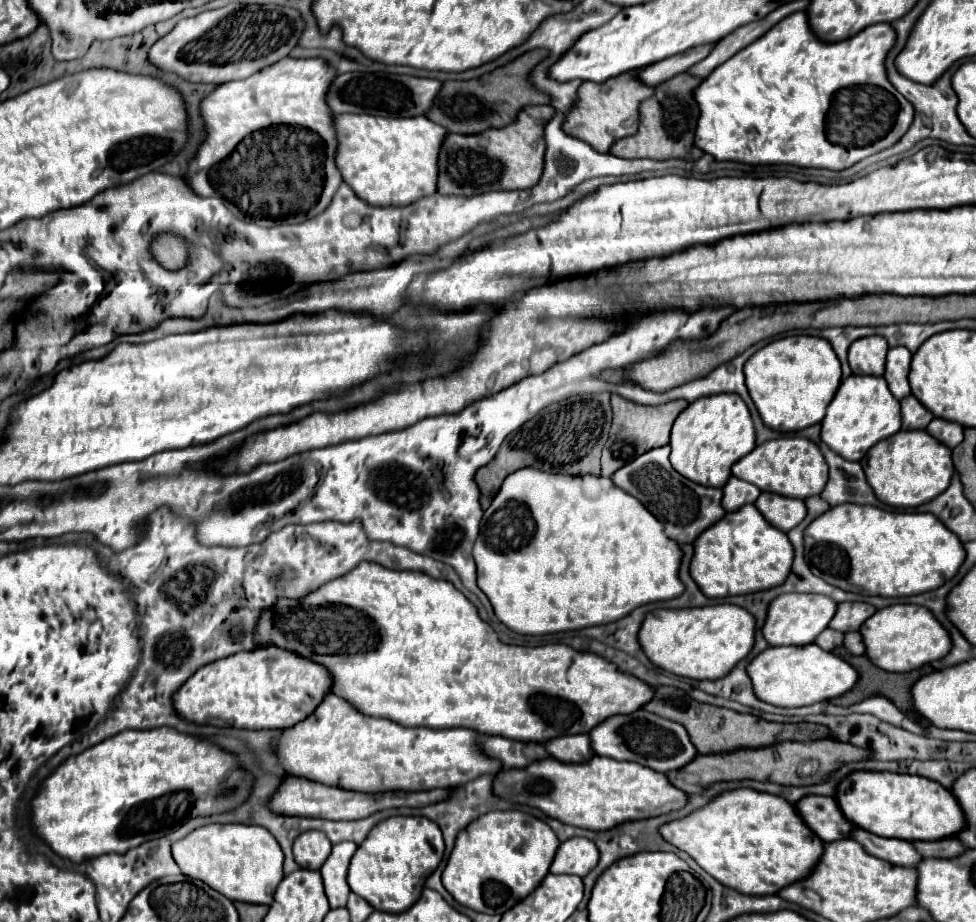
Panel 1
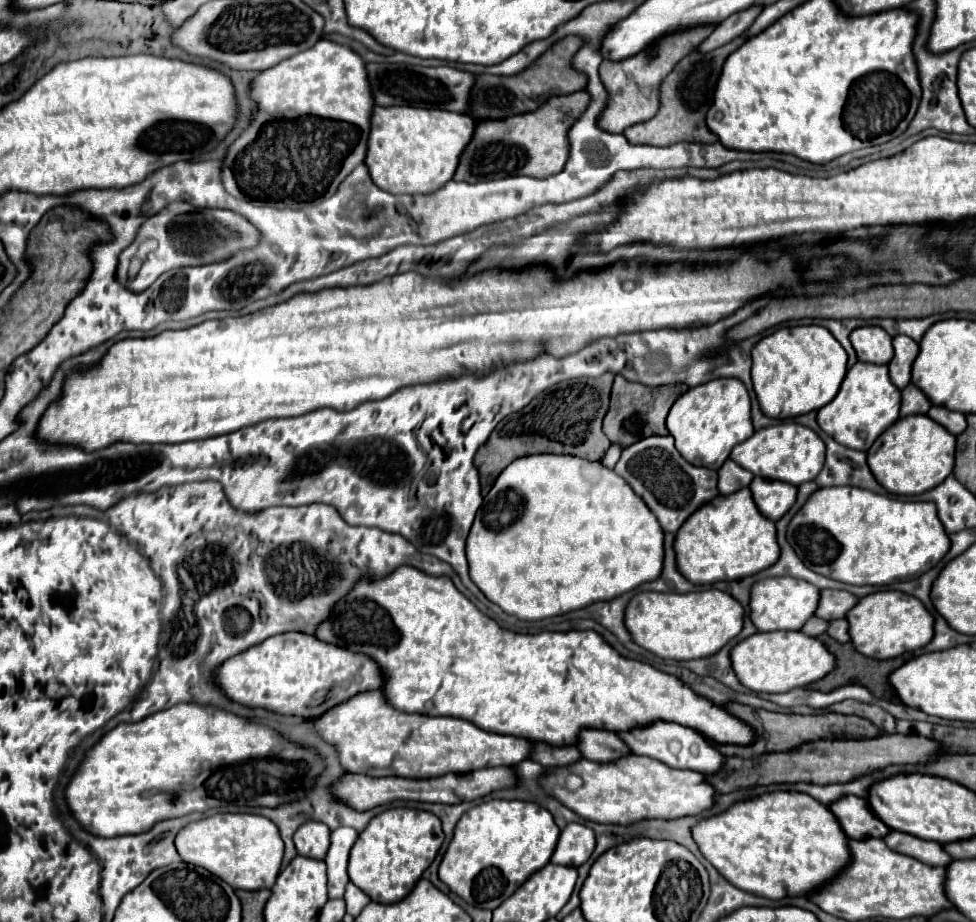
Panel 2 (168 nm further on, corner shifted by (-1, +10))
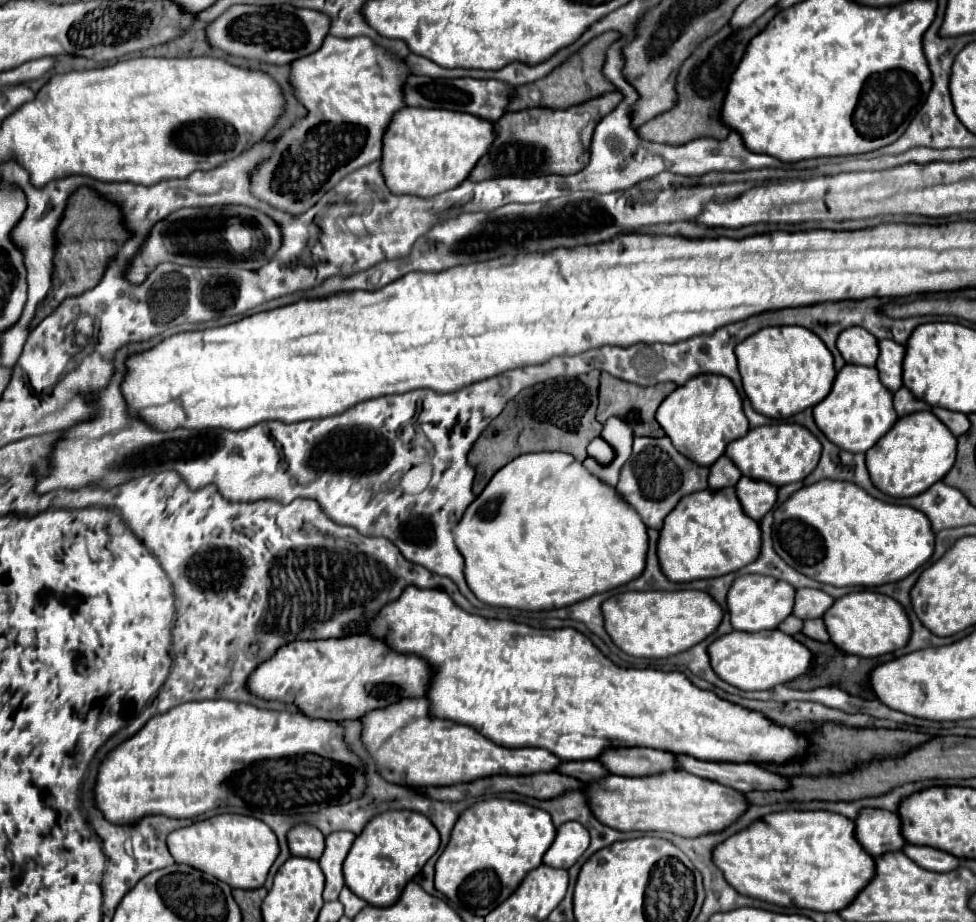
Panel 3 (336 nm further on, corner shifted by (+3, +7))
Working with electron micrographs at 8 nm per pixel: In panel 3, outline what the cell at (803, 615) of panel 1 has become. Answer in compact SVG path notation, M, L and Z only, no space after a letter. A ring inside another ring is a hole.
M742 575L738 577L728 591L728 609L730 621L736 631L764 631L778 629L778 625L792 615L796 601L796 589L786 581L764 577L764 575Z

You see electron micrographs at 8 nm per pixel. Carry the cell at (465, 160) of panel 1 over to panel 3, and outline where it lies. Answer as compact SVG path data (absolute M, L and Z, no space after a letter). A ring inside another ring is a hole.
M604 93L570 109L526 109L504 113L494 123L494 141L488 153L476 163L470 181L494 177L534 177L534 175L570 175L578 173L588 161L590 137L594 125L610 113L620 101L620 93Z

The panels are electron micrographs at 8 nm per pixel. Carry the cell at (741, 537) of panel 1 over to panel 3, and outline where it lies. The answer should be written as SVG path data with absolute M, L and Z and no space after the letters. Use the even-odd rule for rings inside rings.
M706 489L684 497L666 517L658 541L658 559L664 575L674 583L690 583L698 579L714 579L734 573L760 555L762 531L760 525L746 517L736 489Z

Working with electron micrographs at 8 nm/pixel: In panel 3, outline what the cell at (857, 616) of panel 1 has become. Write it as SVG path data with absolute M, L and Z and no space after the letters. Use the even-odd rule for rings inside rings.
M798 589L798 601L794 605L794 613L800 619L818 619L834 605L834 597L818 589Z

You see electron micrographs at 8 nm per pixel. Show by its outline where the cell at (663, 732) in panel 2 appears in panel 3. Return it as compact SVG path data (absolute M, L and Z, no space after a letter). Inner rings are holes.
M674 755L674 761L678 767L696 777L722 783L740 793L748 793L754 789L786 789L786 779L782 775L774 775L754 763L716 763L700 761L690 755Z

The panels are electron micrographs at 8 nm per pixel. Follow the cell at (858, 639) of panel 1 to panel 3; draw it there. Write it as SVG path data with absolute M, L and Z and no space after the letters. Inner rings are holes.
M808 619L808 621L804 621L802 633L808 635L808 637L812 637L812 639L816 639L816 641L822 641L822 643L830 641L830 635L826 631L824 619Z

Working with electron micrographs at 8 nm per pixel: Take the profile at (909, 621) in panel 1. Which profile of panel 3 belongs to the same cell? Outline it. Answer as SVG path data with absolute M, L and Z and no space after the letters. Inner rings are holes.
M856 591L840 597L824 615L832 643L844 653L858 657L880 657L908 645L912 627L906 609L892 597L874 591Z

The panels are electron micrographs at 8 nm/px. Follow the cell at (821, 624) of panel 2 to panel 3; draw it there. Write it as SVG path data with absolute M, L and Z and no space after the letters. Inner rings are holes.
M790 615L784 623L778 625L778 629L784 631L784 633L788 633L788 635L796 635L796 633L800 633L802 627L804 627L804 621L798 619L798 617L794 617L794 615Z

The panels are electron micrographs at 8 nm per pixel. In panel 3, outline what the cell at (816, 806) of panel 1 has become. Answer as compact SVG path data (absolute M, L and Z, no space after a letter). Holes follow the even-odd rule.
M860 809L856 823L856 839L866 853L878 857L890 849L902 849L906 839L900 833L900 819L886 809Z

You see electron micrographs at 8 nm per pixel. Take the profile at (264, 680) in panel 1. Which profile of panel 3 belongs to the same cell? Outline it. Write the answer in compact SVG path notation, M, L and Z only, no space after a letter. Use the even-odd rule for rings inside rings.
M368 635L338 639L292 641L260 663L246 681L246 689L266 701L294 703L310 719L358 719L366 709L382 709L402 697L424 697L430 667L414 655L400 655Z

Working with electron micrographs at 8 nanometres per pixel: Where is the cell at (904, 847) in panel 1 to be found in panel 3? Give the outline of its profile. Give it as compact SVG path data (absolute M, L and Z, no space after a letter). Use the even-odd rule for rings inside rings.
M904 845L902 853L906 853L914 863L928 871L950 871L958 867L958 857L938 851L934 847L920 847L920 845Z

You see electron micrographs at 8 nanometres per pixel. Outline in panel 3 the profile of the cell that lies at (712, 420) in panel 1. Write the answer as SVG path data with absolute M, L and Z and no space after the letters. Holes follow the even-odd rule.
M694 377L694 381L678 387L658 407L658 423L684 457L690 457L690 461L704 467L710 467L720 459L728 443L750 431L748 419L742 411L740 393L728 377Z

